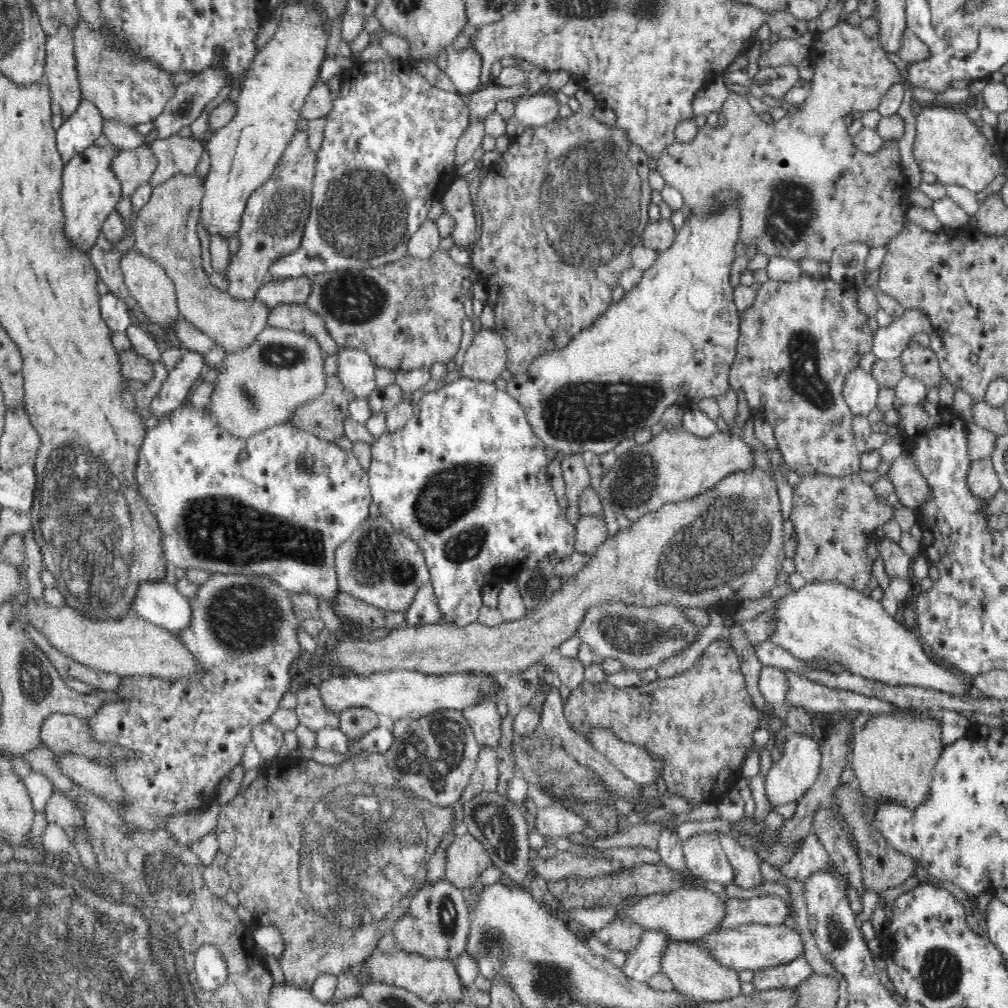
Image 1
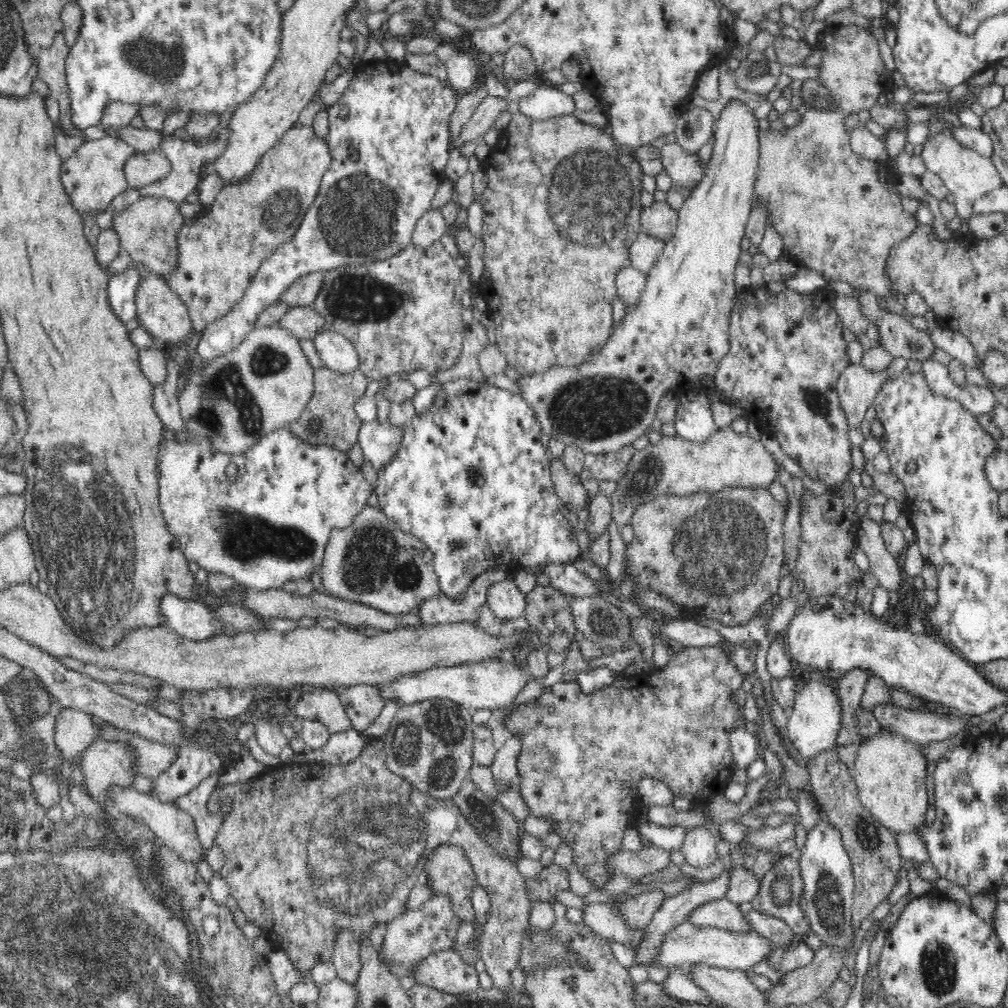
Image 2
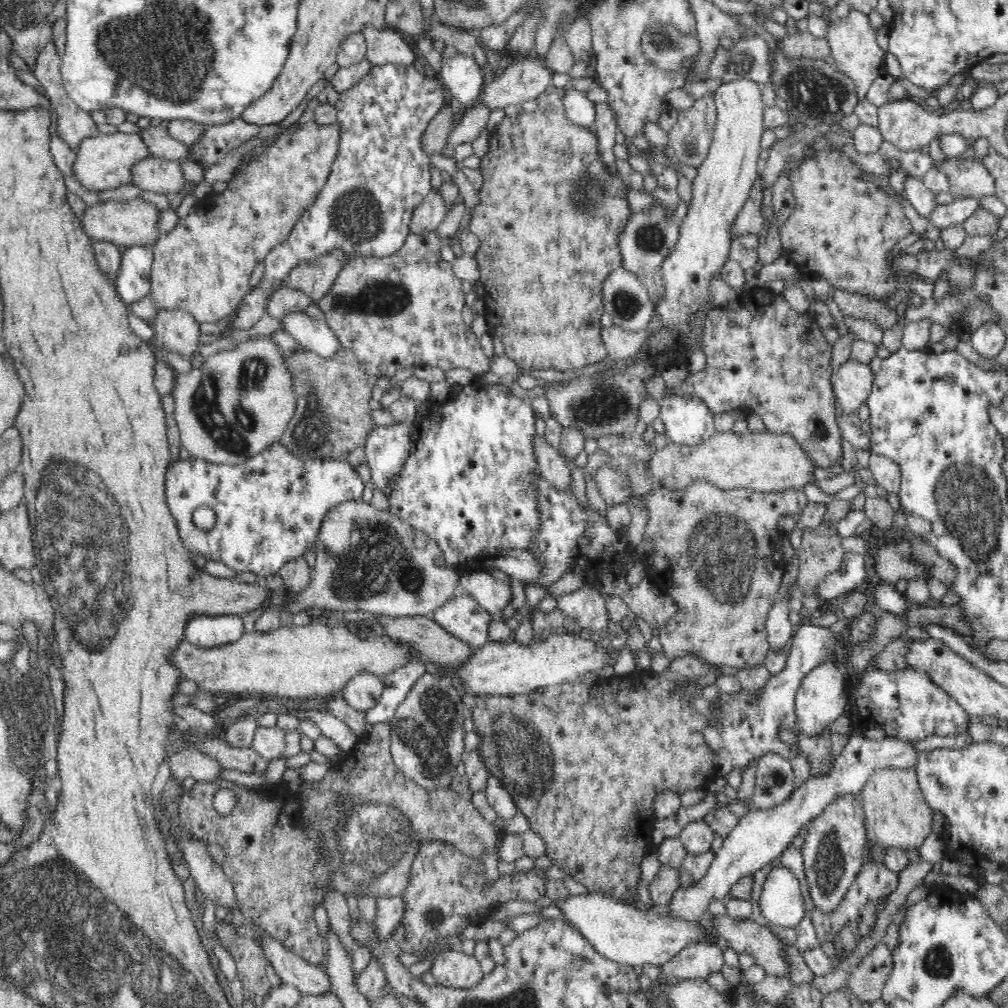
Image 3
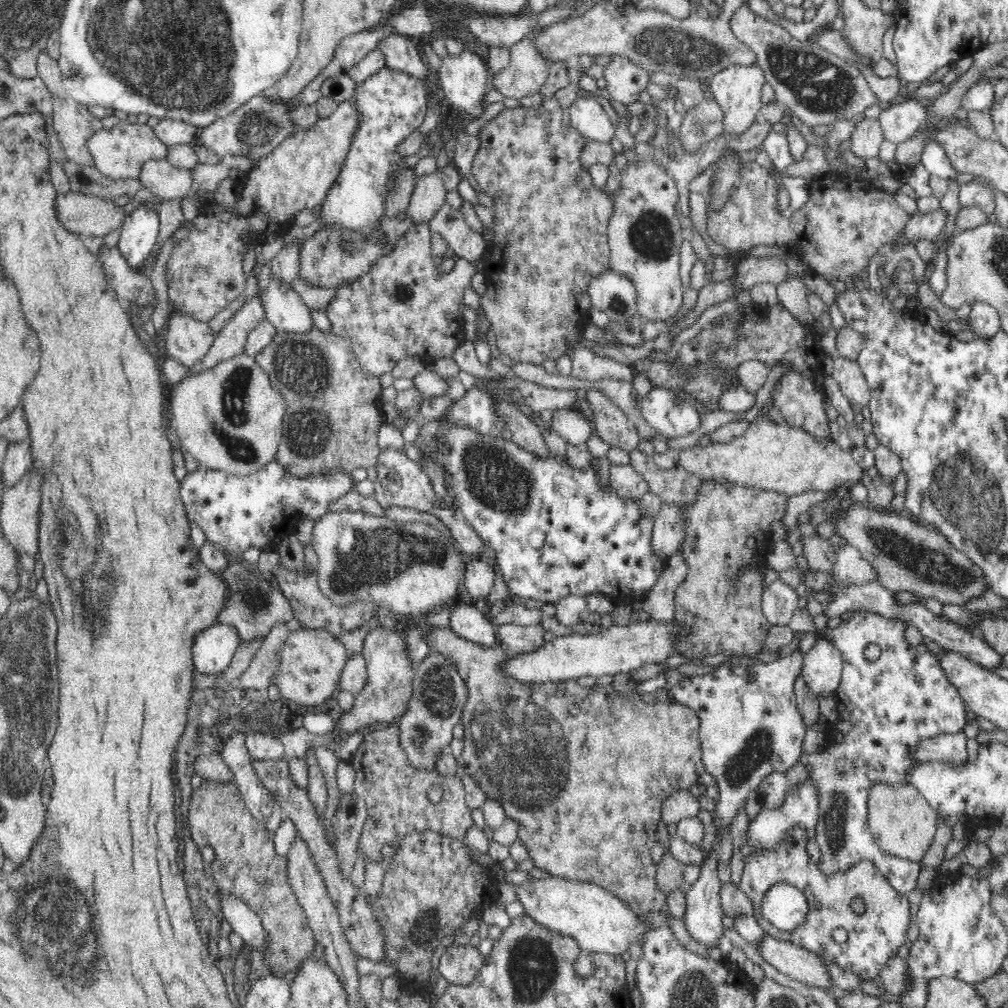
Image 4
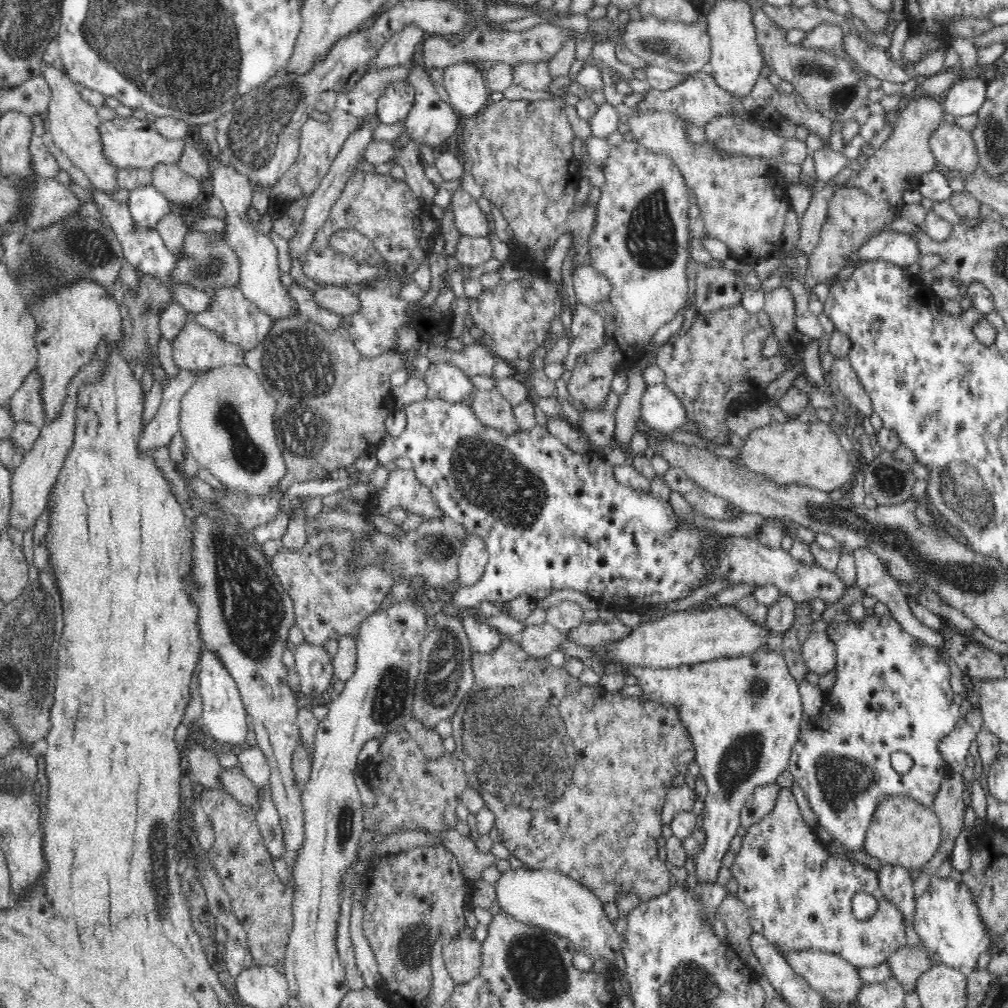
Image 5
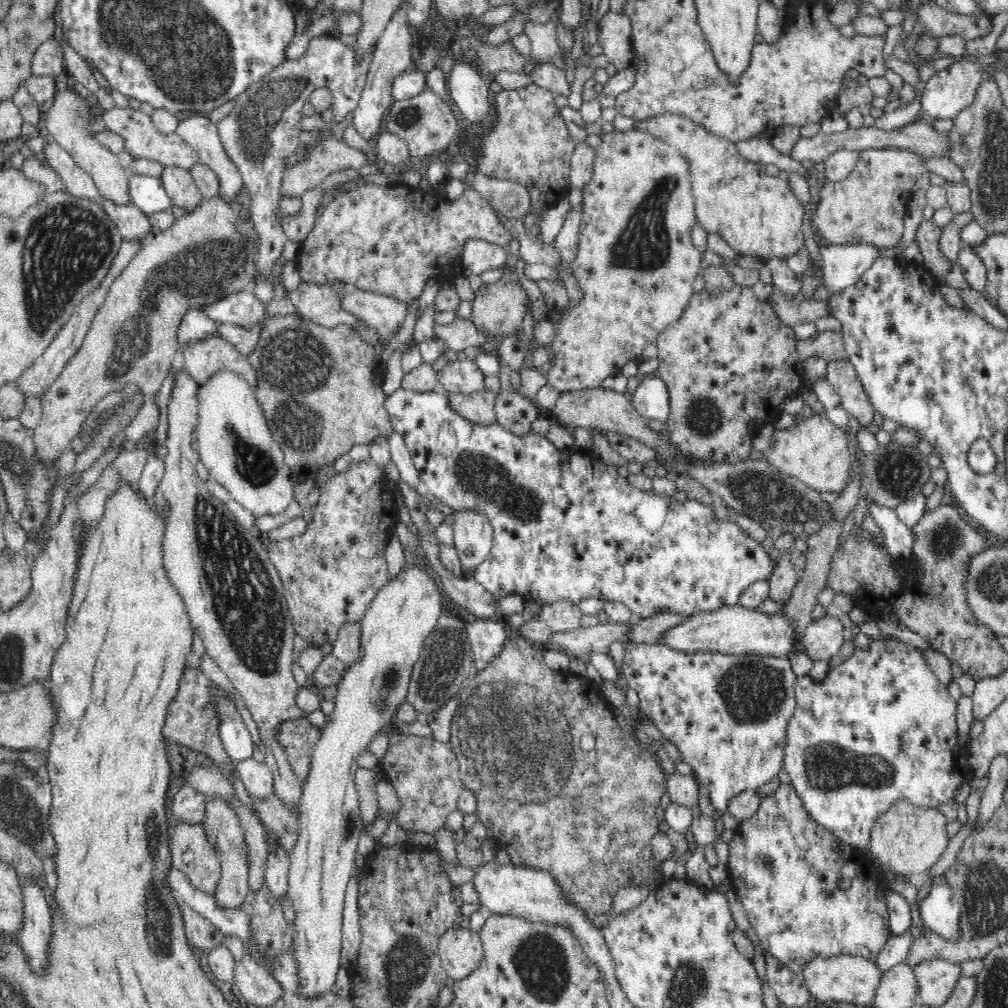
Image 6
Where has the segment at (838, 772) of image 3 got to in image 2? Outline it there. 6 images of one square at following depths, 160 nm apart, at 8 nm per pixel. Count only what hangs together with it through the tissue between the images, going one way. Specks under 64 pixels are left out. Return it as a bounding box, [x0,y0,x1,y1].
[636,873,728,968]

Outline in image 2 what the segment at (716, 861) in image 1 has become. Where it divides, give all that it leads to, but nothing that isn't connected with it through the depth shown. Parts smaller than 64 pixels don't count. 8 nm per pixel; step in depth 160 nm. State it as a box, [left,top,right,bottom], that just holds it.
[680,827,718,869]

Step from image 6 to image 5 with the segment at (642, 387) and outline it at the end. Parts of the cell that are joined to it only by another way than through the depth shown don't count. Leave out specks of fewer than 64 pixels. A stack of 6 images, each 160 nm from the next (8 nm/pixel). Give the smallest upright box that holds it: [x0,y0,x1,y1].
[640,383,686,434]

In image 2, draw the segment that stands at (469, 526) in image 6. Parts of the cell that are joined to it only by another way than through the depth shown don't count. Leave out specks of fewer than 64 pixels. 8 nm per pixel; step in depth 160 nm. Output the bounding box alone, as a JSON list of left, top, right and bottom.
[486,577,525,625]

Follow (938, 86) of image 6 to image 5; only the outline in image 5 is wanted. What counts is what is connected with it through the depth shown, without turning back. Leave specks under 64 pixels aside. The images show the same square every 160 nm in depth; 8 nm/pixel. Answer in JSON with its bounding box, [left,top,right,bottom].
[943,75,986,116]

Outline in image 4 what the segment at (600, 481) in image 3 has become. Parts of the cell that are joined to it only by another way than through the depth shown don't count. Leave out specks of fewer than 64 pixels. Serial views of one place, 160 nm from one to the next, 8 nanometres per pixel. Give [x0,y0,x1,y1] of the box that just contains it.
[609,465,648,500]

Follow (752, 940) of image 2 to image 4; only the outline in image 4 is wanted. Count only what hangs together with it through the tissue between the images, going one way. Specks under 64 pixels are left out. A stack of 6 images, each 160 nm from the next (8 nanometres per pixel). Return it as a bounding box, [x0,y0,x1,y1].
[518,876,646,958]

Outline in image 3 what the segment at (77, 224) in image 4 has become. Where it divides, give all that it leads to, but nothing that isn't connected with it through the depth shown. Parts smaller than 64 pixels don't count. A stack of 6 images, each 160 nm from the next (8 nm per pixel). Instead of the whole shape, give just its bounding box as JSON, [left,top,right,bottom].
[79,197,162,250]

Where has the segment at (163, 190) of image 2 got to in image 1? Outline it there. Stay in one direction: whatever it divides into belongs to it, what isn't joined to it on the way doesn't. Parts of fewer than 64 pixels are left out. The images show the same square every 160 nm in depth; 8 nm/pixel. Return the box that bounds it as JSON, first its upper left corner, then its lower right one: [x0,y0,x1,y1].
[150,134,206,187]

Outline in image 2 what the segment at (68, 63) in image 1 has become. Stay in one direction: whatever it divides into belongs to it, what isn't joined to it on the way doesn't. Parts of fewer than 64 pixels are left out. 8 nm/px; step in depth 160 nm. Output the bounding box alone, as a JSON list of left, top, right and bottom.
[36,30,82,136]

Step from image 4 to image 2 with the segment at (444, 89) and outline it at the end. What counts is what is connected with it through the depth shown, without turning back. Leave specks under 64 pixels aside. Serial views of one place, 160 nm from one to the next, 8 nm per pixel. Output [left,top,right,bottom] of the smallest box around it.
[445,52,479,94]

